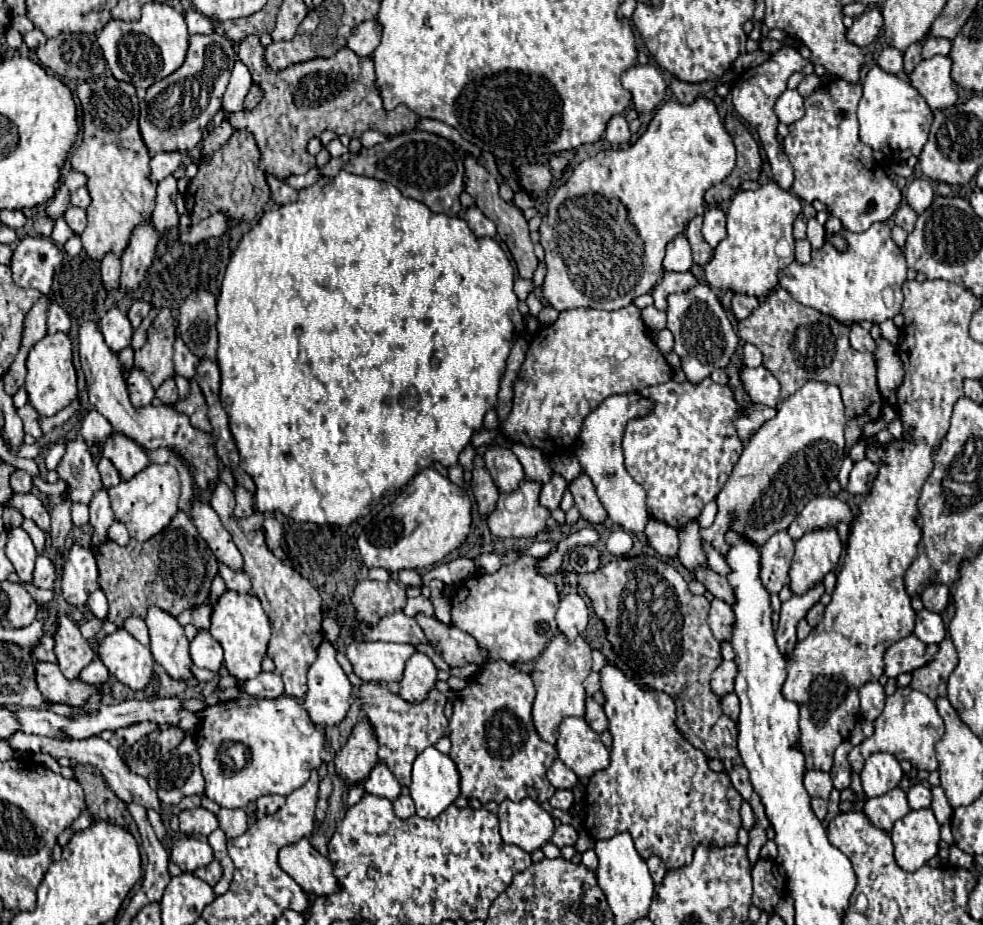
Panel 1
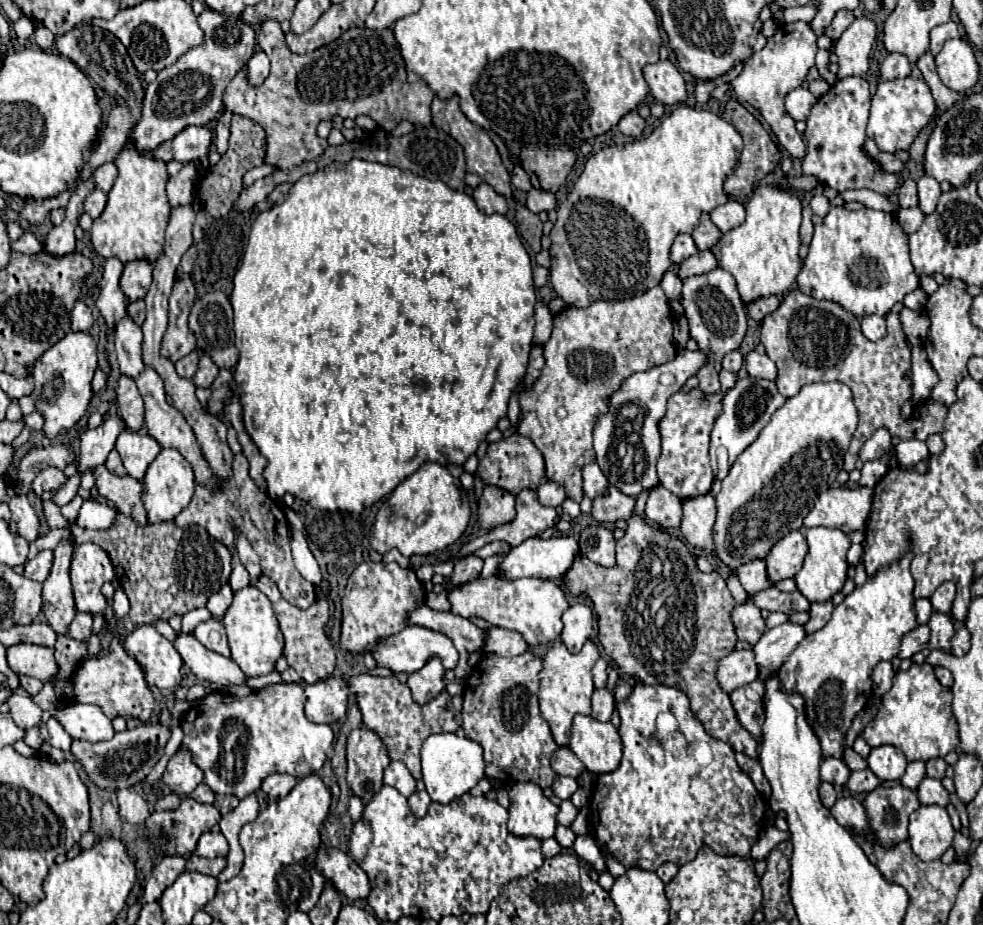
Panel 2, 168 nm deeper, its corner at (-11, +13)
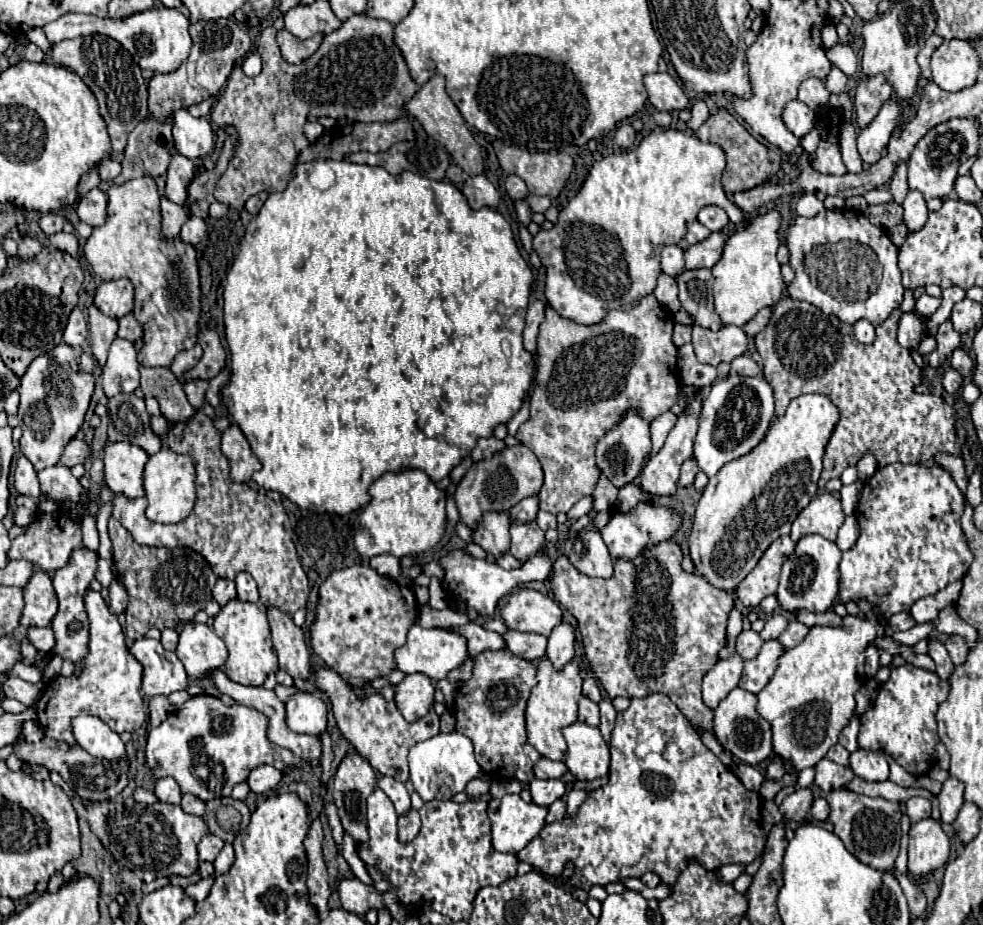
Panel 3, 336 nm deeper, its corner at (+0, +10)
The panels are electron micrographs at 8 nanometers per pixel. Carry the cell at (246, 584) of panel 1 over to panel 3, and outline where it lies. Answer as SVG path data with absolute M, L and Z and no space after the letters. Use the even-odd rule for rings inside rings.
M219 579L217 585L213 587L213 599L223 607L227 601L235 599L237 593L235 593L235 583L233 581L225 581L225 579Z

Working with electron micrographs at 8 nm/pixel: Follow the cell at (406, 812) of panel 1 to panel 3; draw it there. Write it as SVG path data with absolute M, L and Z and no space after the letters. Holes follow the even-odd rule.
M411 809L405 817L399 817L399 841L409 843L419 835L421 829L421 819L415 809Z

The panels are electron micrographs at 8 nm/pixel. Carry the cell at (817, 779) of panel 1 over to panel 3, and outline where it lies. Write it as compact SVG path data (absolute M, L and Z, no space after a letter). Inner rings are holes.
M821 759L817 765L815 765L815 783L821 787L823 793L829 793L833 789L841 789L845 787L855 775L849 767L843 767L843 765L837 765L829 759Z

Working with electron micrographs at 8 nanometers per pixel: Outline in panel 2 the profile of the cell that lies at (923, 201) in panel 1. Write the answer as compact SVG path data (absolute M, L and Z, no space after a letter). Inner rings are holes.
M924 174L918 182L918 198L920 198L920 208L924 214L930 214L932 210L936 210L936 202L940 196L940 184L936 182L936 178Z

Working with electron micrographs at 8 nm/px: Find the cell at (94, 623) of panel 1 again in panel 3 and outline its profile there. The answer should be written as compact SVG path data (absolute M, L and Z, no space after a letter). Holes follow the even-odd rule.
M29 627L27 629L27 639L43 653L49 653L53 649L53 631L47 629L47 627L43 627L43 629Z

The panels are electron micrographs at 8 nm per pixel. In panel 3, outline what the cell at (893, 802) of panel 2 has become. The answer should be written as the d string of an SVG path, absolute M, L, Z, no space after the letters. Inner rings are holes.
M849 789L831 791L825 799L831 809L827 821L833 823L833 833L843 841L847 851L873 869L881 869L881 871L893 869L901 841L899 805L893 801L885 801L883 797L867 797L853 793Z

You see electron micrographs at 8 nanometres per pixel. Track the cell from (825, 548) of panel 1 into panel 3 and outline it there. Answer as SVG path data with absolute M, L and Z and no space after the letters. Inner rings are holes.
M817 535L803 537L797 543L793 555L783 563L783 569L781 569L779 589L775 593L781 609L789 613L795 613L799 609L805 609L811 613L829 611L837 599L839 561L841 561L841 551L833 541L825 541L823 537L817 537Z

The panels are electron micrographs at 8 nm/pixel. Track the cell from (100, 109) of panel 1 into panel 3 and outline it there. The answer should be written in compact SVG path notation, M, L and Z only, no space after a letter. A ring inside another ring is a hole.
M139 177L125 185L113 185L109 191L107 223L93 229L83 251L95 275L103 281L127 277L135 287L135 319L143 327L143 347L137 361L143 367L169 367L175 355L191 349L199 335L201 317L201 289L197 271L197 251L183 243L181 237L165 239L161 233L159 191L151 177ZM135 265L151 267L141 271L139 283Z

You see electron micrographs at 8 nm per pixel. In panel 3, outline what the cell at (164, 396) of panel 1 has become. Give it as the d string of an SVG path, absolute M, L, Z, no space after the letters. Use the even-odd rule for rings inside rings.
M197 343L193 349L189 349L189 351L181 351L181 353L175 357L175 361L173 361L173 365L171 365L171 371L173 371L177 377L181 377L181 373L189 371L189 369L201 359L201 355L203 355L203 349L201 349L199 343Z

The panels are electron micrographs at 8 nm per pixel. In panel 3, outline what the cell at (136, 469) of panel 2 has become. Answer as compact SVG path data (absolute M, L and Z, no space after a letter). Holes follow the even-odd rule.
M129 441L107 445L103 451L105 461L105 483L115 495L137 499L145 495L143 489L143 467L149 455Z

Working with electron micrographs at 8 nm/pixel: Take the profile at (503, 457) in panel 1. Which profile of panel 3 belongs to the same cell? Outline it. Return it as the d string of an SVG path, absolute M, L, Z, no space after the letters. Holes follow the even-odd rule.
M525 445L505 447L493 459L475 463L467 471L467 475L461 479L461 483L457 485L455 503L459 509L459 521L463 521L469 529L475 529L483 513L509 511L521 499L537 495L541 485L543 485L543 471L541 471L541 463L535 457L535 453L527 449Z

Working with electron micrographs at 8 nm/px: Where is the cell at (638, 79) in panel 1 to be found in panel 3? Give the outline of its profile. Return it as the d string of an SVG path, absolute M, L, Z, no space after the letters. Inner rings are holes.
M651 73L643 79L649 101L657 111L681 111L689 107L689 97L669 73Z

